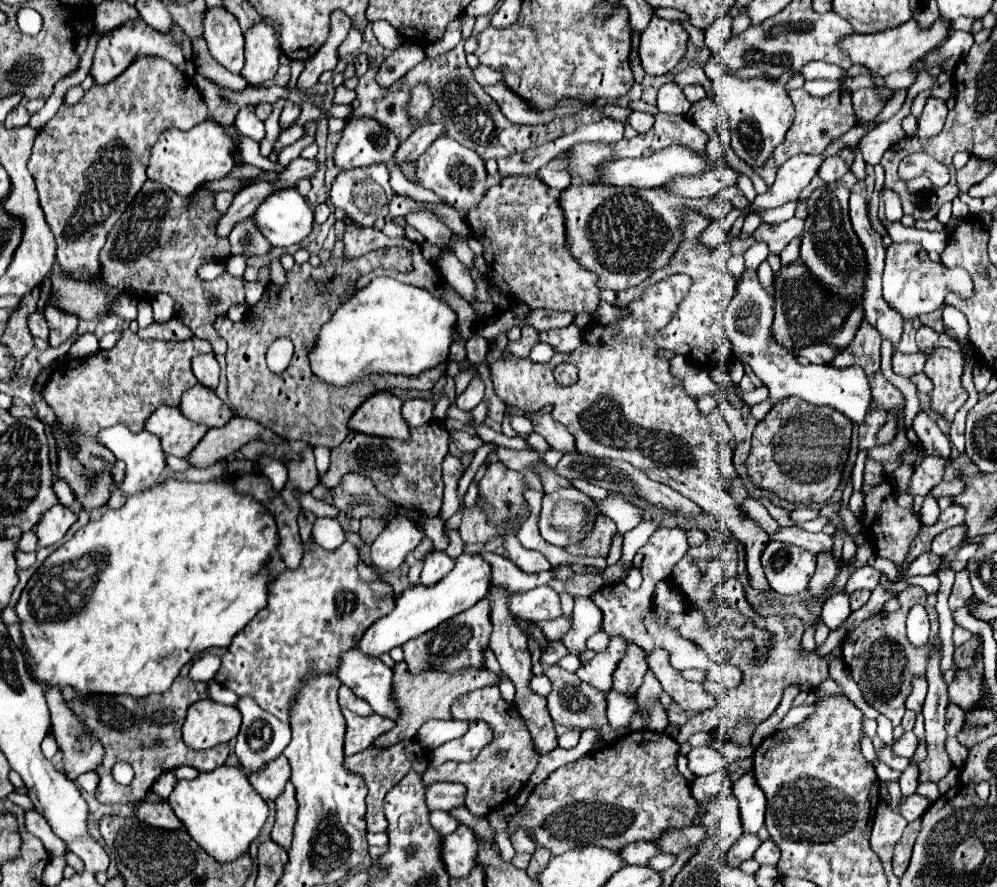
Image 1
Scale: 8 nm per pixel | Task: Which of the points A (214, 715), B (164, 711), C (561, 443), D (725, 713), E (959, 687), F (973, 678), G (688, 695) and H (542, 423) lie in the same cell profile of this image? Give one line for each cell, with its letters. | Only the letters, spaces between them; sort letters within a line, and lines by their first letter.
A
B
C H
D
E F
G

